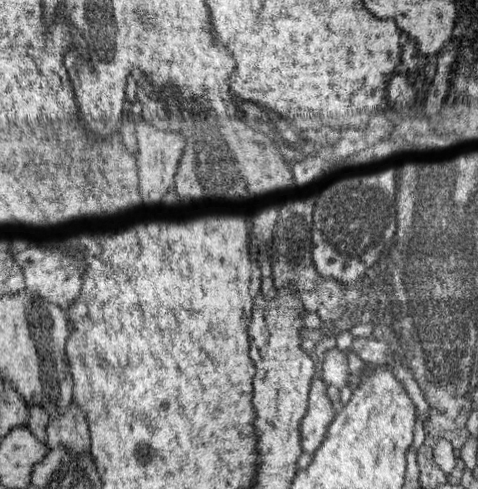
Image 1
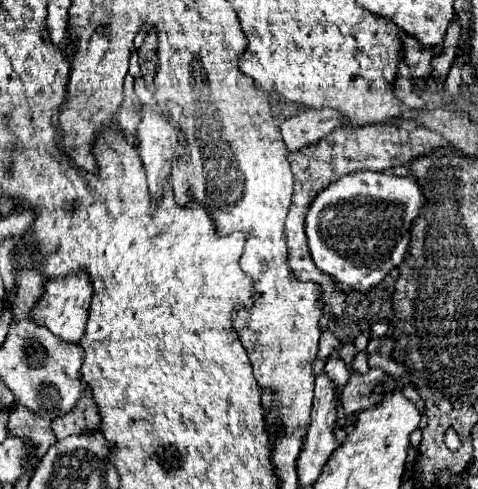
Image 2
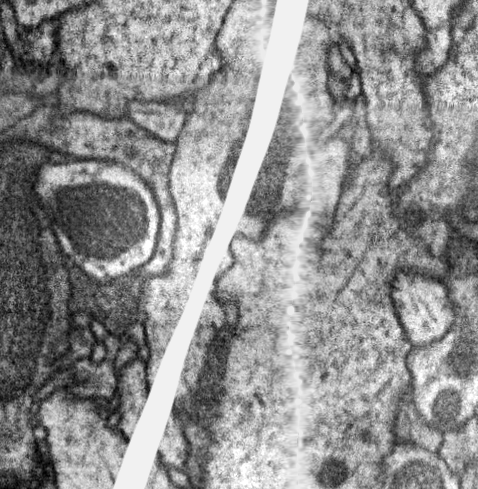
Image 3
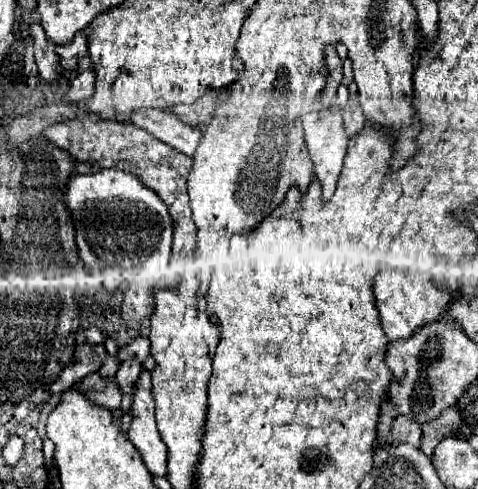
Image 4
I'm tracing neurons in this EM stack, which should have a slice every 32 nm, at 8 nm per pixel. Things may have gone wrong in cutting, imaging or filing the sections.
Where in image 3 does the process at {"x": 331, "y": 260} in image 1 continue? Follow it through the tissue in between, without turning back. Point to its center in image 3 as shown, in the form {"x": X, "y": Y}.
{"x": 104, "y": 215}

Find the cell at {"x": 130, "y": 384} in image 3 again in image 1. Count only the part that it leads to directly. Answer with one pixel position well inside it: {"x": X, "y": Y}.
{"x": 314, "y": 428}

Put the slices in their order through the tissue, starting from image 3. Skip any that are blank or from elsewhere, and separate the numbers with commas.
3, 2, 4, 1

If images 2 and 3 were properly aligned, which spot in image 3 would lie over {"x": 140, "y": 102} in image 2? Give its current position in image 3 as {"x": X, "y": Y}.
{"x": 348, "y": 122}

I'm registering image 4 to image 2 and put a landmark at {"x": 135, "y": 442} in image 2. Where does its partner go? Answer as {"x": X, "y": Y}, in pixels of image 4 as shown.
{"x": 344, "y": 448}

